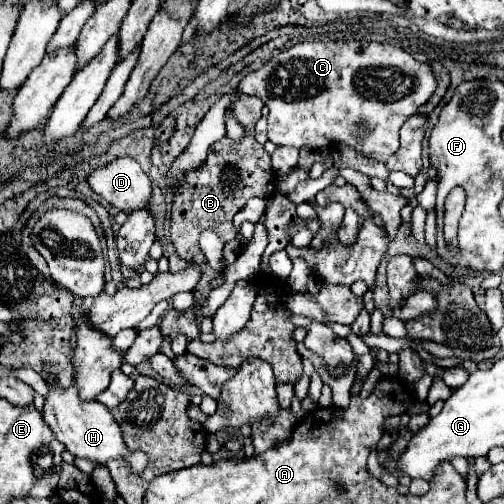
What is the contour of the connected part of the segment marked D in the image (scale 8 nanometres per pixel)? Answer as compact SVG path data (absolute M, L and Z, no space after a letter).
M118 158L106 168L90 174L88 184L122 212L148 208L152 202L152 186L140 164L132 158Z

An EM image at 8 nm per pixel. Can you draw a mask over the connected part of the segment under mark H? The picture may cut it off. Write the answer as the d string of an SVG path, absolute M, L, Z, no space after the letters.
M48 386L48 396L46 396L42 418L52 428L58 442L62 442L66 446L66 450L72 452L76 458L90 460L90 462L94 462L94 466L106 466L108 460L122 458L126 462L126 466L130 468L130 472L134 472L134 474L142 474L148 466L148 456L144 452L128 450L128 446L124 444L124 440L120 436L120 426L112 418L110 410L104 408L104 404L100 404L96 400L94 402L80 400L76 388L72 388L72 386L66 390Z

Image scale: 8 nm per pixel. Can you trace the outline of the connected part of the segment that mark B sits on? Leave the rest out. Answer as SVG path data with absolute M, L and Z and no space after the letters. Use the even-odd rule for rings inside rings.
M242 96L234 102L232 110L238 122L246 128L246 138L242 142L232 142L228 138L218 140L210 152L206 162L184 176L184 182L178 186L172 202L172 220L170 220L170 240L176 248L176 254L190 264L206 264L206 256L200 250L200 234L204 230L214 230L222 242L230 242L236 236L232 228L232 218L246 206L246 202L254 196L270 198L276 188L276 176L270 168L270 154L264 150L260 142L254 138L254 128L258 118L262 117L262 100L254 96ZM232 168L236 168L238 178L232 180Z

